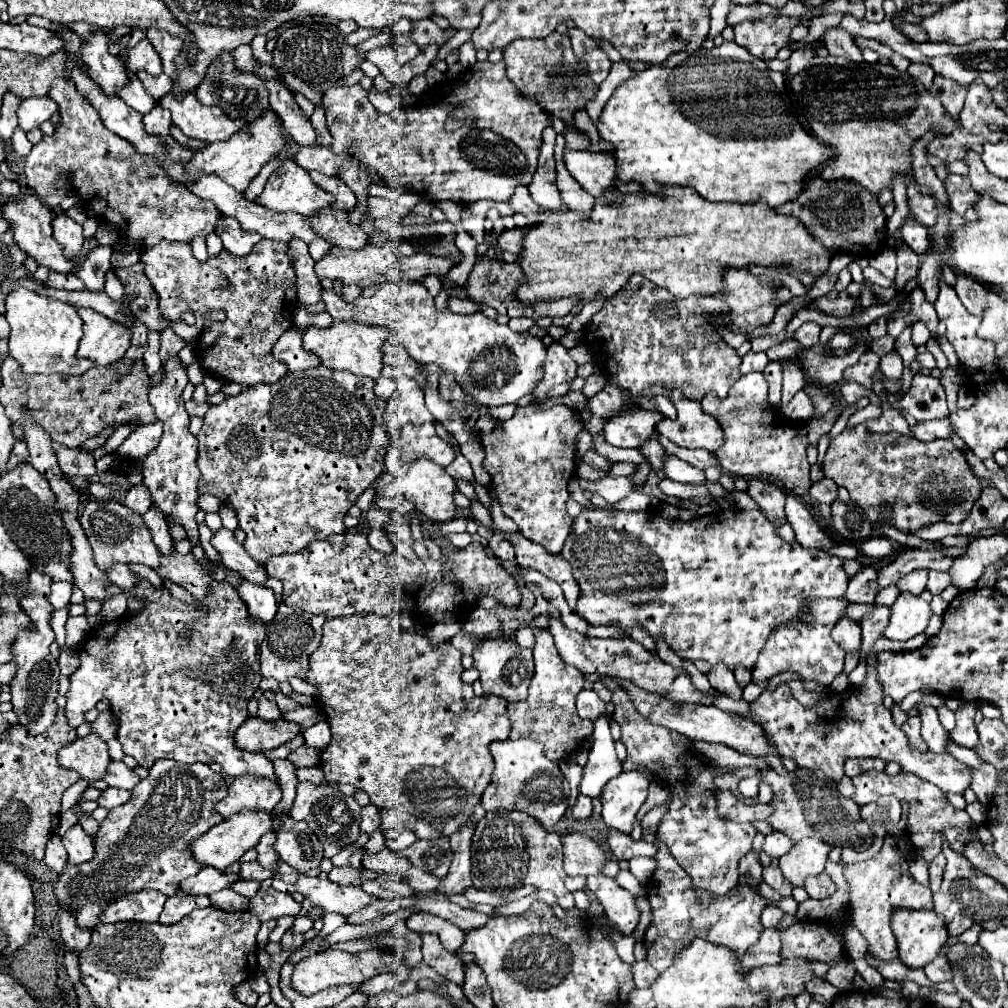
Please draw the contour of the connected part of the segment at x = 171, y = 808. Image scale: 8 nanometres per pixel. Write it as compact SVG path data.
M156 761L148 777L132 789L130 801L108 811L108 817L100 823L94 835L94 859L80 865L66 863L54 885L58 903L76 911L78 927L94 929L104 907L120 899L120 895L154 889L172 897L186 877L196 875L204 867L194 859L190 845L222 823L224 817L214 811L214 805L224 797L226 779L208 765Z

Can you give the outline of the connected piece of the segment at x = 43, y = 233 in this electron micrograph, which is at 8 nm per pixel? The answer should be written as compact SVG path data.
M28 191L22 197L16 197L16 199L10 199L10 201L2 203L2 219L8 221L8 225L10 225L8 231L12 231L14 243L28 257L32 257L38 265L44 265L50 271L60 271L60 273L70 273L72 271L72 263L64 257L62 247L52 237L52 211L40 201L38 195Z

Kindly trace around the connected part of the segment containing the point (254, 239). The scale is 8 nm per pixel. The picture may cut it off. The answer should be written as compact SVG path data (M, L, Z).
M222 217L216 225L216 233L222 237L224 249L232 255L246 255L262 239L257 233L248 233L232 217Z

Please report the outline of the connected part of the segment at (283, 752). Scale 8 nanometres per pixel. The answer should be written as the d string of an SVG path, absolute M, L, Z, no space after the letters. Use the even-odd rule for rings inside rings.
M298 735L296 739L288 741L288 743L280 745L280 747L276 747L276 749L272 749L272 751L264 751L264 753L266 753L266 759L268 759L268 761L274 761L274 759L286 759L288 753L294 751L296 747L300 747L300 745L304 745L304 737L302 737L302 735Z

